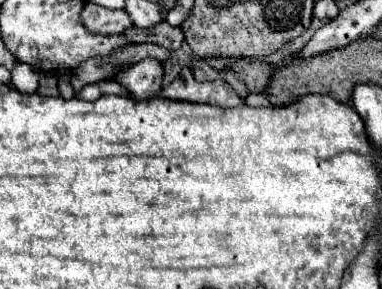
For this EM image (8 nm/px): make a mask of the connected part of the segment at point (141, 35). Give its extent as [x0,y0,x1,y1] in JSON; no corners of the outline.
[123,22,183,50]

